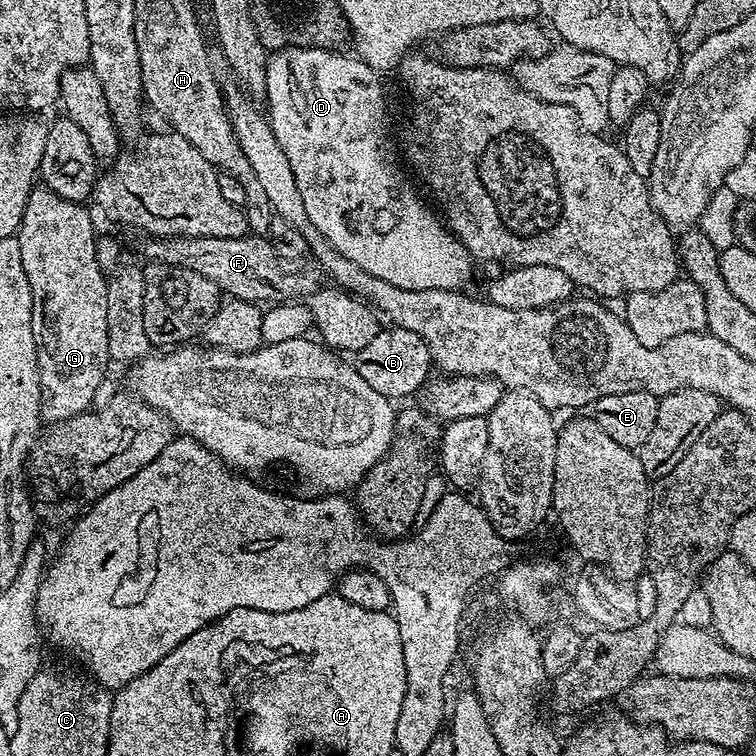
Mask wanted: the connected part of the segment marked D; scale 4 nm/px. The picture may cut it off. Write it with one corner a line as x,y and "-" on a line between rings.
281,48
273,51
268,58
268,73
266,74
266,101
268,100
268,106
266,105
266,115
269,123
272,124
274,136
278,140
278,145
281,146
283,153
286,154
287,161
290,162
290,167
294,172
294,178
297,179
298,191
302,194
302,203
306,206
306,214
310,218
310,222
316,227
318,234
322,234
326,238
326,242
330,242
330,246
334,246
334,250
338,250
338,254
346,254
346,258
350,258
350,262
355,262
358,266
362,266
362,270
366,270
366,274
374,274
376,278
382,278
394,286
398,286
402,290
450,290
451,292
455,292
463,289
465,287
463,284
472,276
474,258
468,253
466,245
446,227
445,221
441,219
435,211
432,213
431,210
420,201
419,194
412,189
412,184
408,181
409,173
406,171
402,160
402,165
400,165
400,160
396,157
396,144
392,141
392,128
388,125
388,104
384,101
384,88
380,85
380,80
382,80
381,73
376,72
371,66
364,63
363,60
357,58
355,55
349,54
349,56
343,56
344,54
343,51
333,50
331,48

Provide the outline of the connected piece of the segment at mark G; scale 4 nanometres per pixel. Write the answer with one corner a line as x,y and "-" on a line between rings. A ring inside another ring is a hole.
43,186
33,187
26,210
22,214
22,222
15,235
18,246
20,247
20,257
22,258
22,270
26,270
26,278
30,282
30,294
32,295
32,333
36,343
36,353
38,354
38,370
40,371
40,391
42,393
42,403
40,405
40,414
45,421
59,422
69,420
78,414
89,411
93,407
92,399
96,396
96,391
100,388
100,383
104,380
104,371
110,366
110,359
107,350
107,324
106,324
106,302
108,292
109,277
106,272
100,268
96,260
96,242
98,231
92,225
92,216
84,209
83,203
66,198
58,198
50,189

